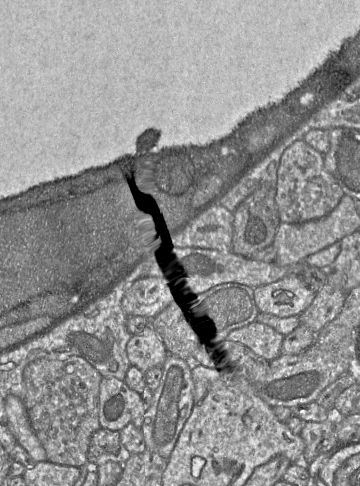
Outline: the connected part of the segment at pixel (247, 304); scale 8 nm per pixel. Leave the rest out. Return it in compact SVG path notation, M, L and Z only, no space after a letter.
M225 283L193 296L196 325L203 342L228 340L231 333L257 320L260 313L254 289L238 283Z

